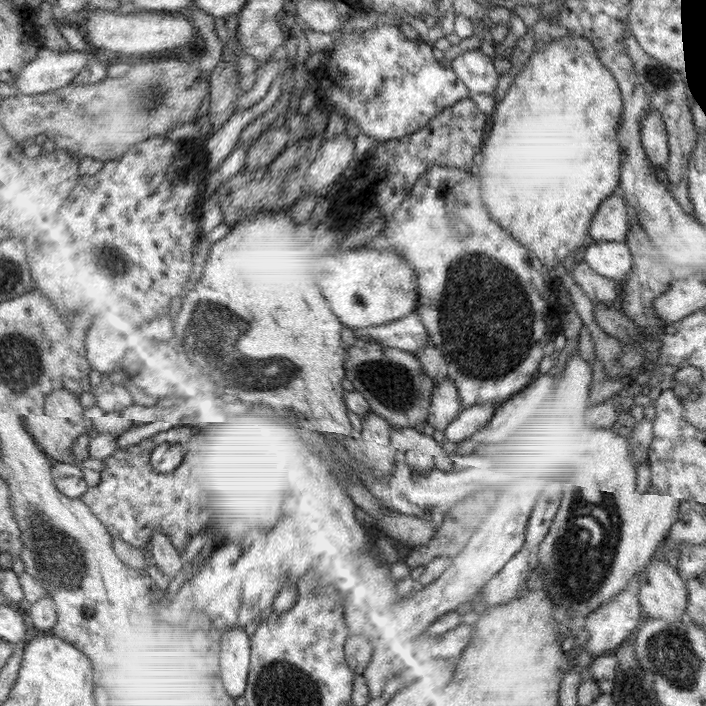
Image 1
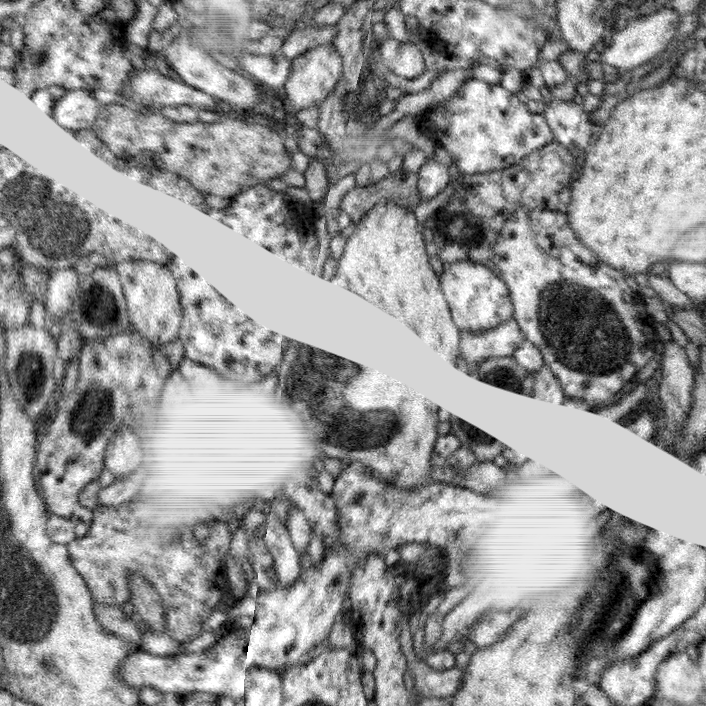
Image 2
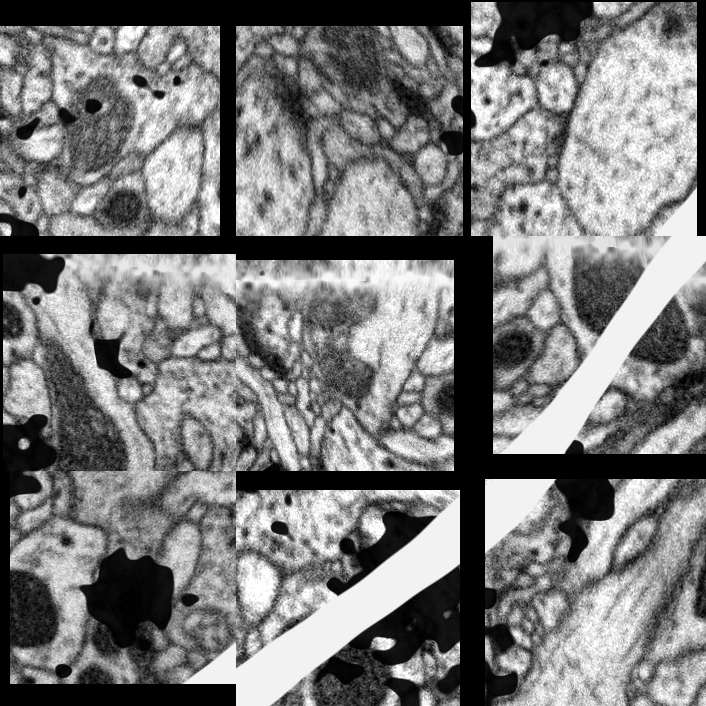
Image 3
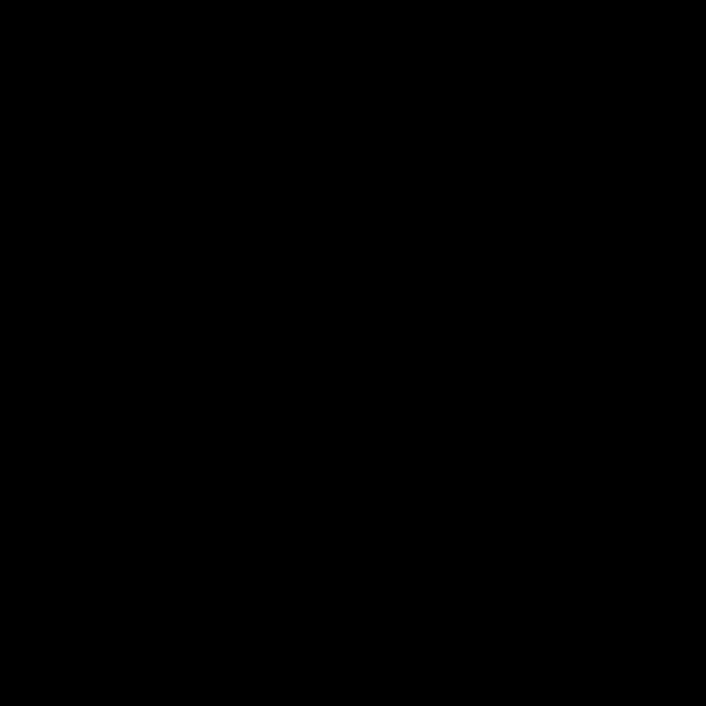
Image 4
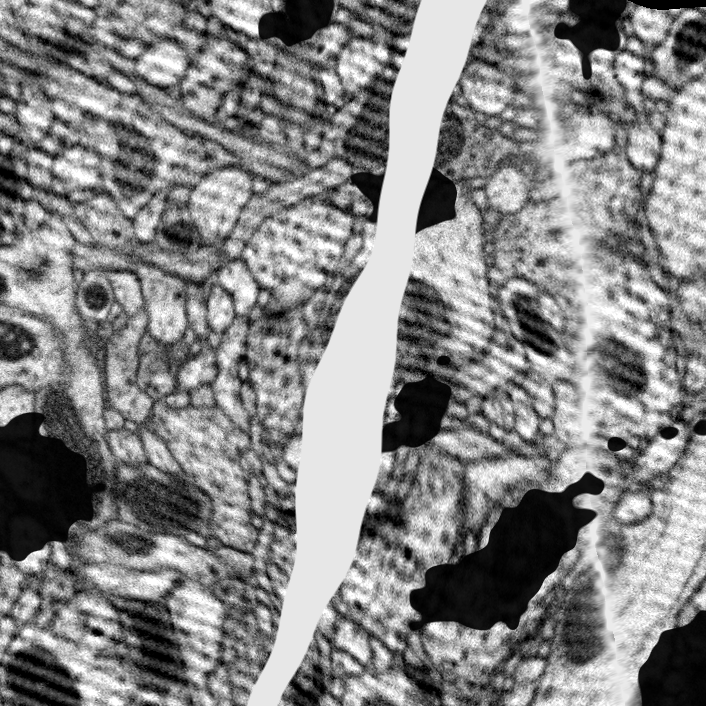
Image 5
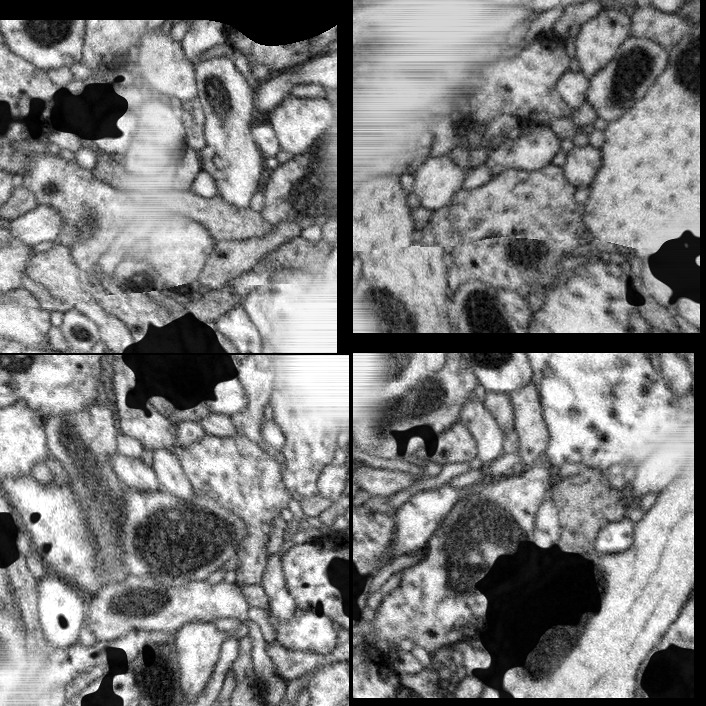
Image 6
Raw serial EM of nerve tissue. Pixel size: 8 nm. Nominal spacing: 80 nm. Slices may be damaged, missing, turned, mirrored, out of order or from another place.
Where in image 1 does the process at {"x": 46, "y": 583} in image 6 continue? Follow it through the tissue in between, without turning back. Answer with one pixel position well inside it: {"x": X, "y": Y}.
{"x": 6, "y": 623}

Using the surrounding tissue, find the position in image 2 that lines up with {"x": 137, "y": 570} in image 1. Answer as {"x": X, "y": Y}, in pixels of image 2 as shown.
{"x": 115, "y": 628}

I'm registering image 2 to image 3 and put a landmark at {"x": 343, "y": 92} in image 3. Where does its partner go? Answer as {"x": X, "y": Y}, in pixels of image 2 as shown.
{"x": 352, "y": 158}

